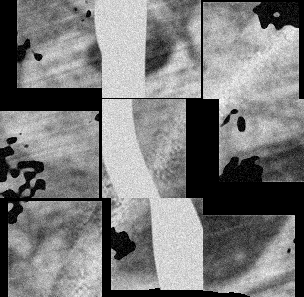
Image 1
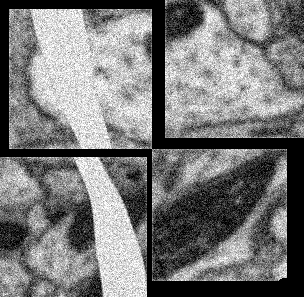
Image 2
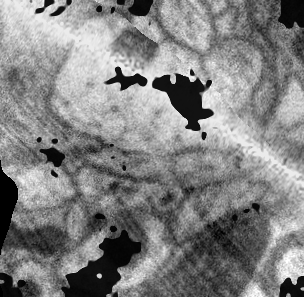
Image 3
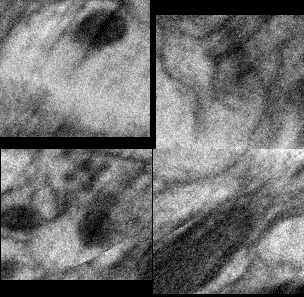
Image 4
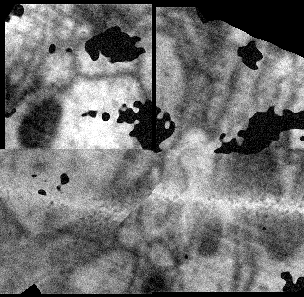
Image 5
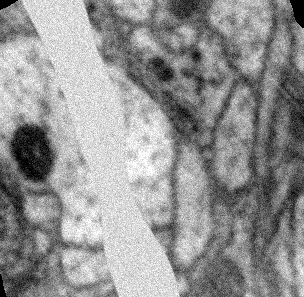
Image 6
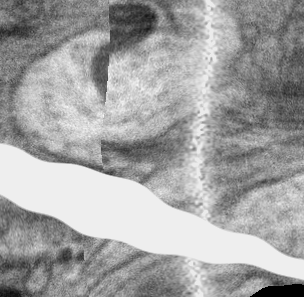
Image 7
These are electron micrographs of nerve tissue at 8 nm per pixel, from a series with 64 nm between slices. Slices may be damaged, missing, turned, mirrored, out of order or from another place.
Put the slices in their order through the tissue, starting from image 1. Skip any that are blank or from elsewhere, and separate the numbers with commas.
1, 2, 3, 4, 5, 6, 7

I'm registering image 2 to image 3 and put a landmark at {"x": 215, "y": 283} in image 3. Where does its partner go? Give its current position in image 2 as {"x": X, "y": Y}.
{"x": 189, "y": 235}

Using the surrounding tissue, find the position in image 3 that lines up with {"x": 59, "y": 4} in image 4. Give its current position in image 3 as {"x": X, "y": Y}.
{"x": 93, "y": 18}

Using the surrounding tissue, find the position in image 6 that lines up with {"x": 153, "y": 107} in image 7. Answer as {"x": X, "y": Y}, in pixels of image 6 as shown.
{"x": 146, "y": 159}

